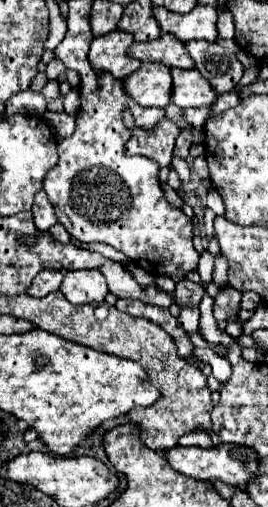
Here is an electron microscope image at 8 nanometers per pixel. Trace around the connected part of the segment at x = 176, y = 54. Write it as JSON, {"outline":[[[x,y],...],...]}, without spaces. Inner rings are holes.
{"outline":[[[163,33],[153,41],[137,41],[129,47],[127,53],[139,61],[159,61],[167,67],[179,67],[179,69],[195,67],[195,61],[191,61],[185,43],[179,41],[177,37],[169,37],[167,33]]]}

